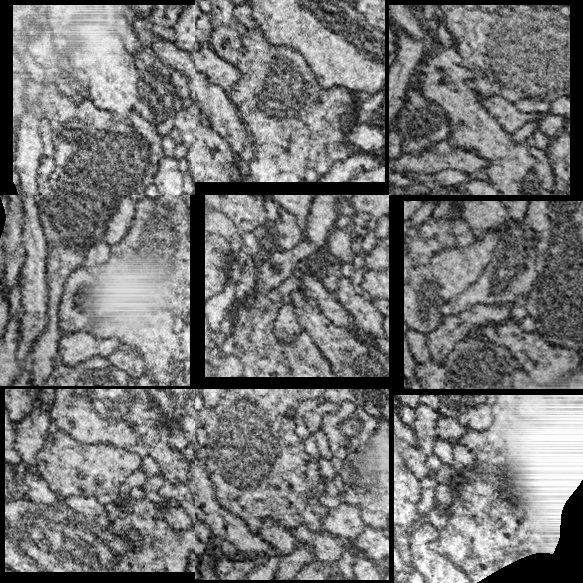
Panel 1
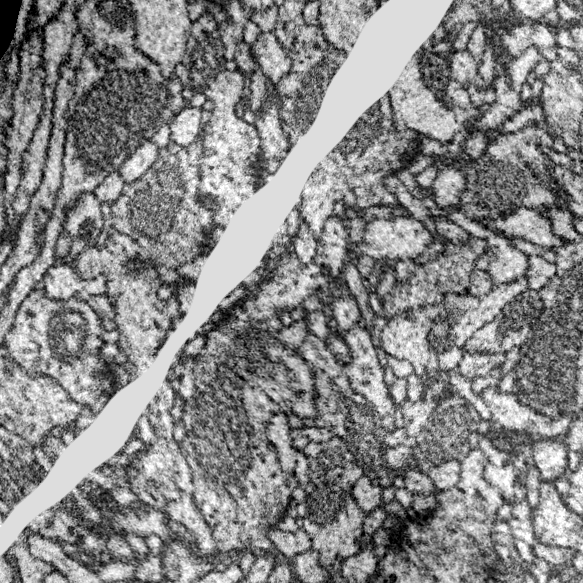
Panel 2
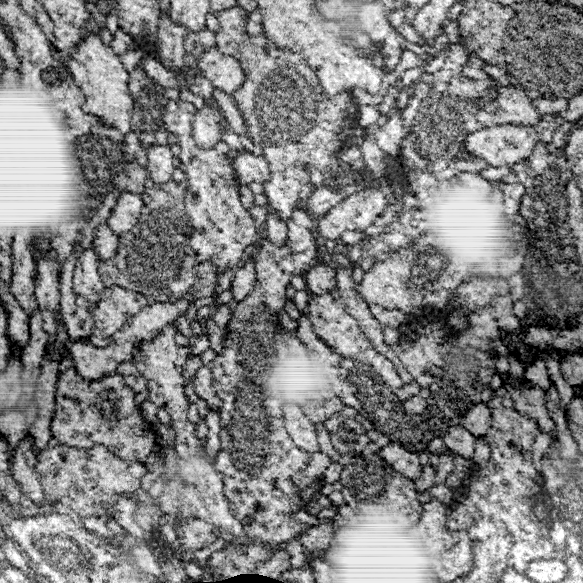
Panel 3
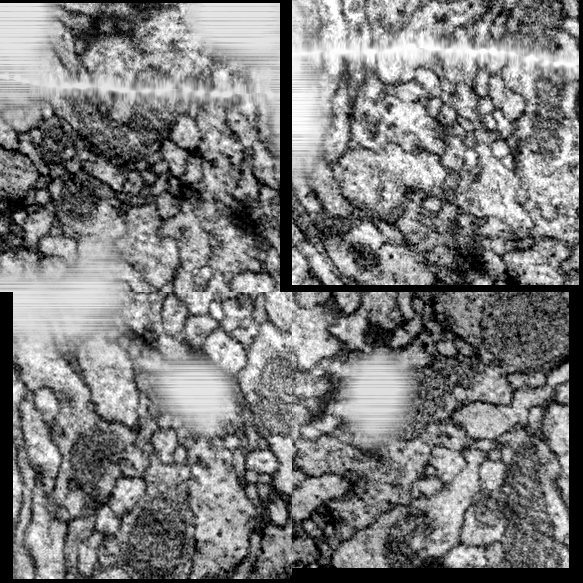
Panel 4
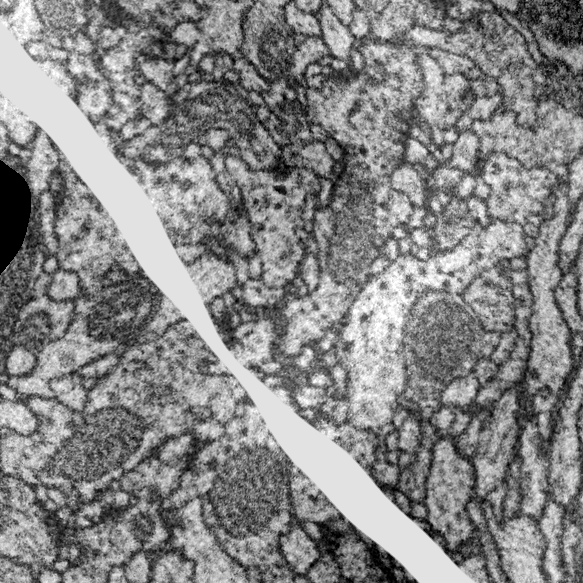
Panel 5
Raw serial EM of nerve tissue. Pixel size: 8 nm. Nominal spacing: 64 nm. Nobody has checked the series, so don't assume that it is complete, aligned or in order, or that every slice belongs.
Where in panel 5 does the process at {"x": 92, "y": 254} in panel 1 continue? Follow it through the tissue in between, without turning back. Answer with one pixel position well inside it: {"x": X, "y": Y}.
{"x": 485, "y": 369}

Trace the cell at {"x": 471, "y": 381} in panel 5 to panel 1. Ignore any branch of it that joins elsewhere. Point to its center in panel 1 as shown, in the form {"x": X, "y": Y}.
{"x": 120, "y": 223}

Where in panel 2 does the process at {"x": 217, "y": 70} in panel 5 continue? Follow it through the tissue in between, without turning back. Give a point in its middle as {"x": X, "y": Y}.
{"x": 375, "y": 520}

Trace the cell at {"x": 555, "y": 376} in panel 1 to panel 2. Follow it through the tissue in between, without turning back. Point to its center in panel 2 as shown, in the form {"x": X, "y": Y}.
{"x": 507, "y": 416}

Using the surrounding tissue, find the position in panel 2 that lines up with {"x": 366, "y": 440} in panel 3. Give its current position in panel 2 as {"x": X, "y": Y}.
{"x": 340, "y": 470}

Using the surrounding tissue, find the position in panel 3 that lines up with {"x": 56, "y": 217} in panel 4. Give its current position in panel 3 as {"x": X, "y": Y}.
{"x": 349, "y": 506}

